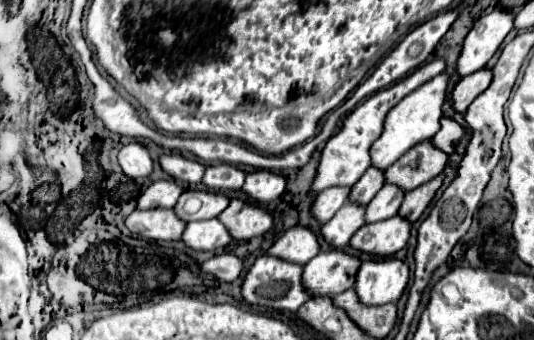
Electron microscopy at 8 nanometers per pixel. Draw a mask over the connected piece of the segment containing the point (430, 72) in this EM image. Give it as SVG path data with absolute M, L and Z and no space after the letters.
M432 60L430 64L422 64L414 72L410 72L402 82L396 82L390 88L376 92L366 102L362 102L358 108L354 108L346 116L346 120L344 120L342 128L338 130L338 134L334 134L326 142L326 146L322 150L322 158L320 158L316 180L312 184L312 192L318 194L318 192L322 192L324 188L330 188L330 186L352 186L366 172L366 168L370 166L370 146L382 134L382 124L384 124L384 116L388 114L388 110L392 106L396 106L406 94L410 94L412 90L422 86L426 80L434 78L436 74L440 74L444 70L446 70L446 62L444 60Z

